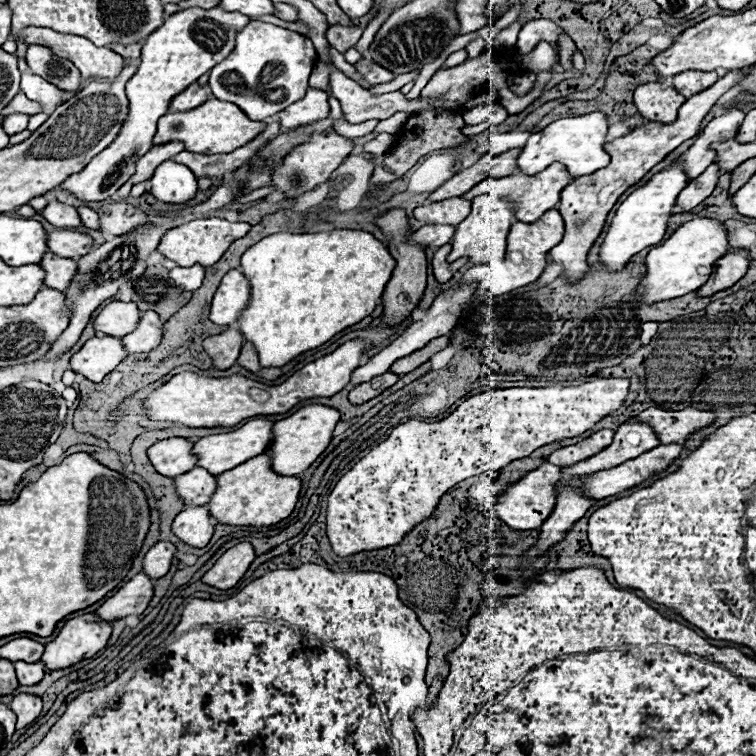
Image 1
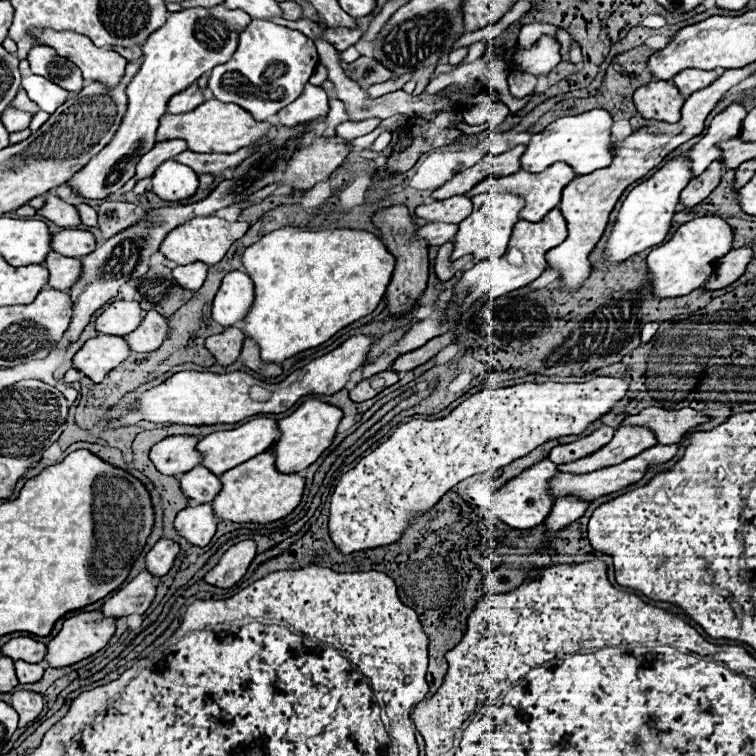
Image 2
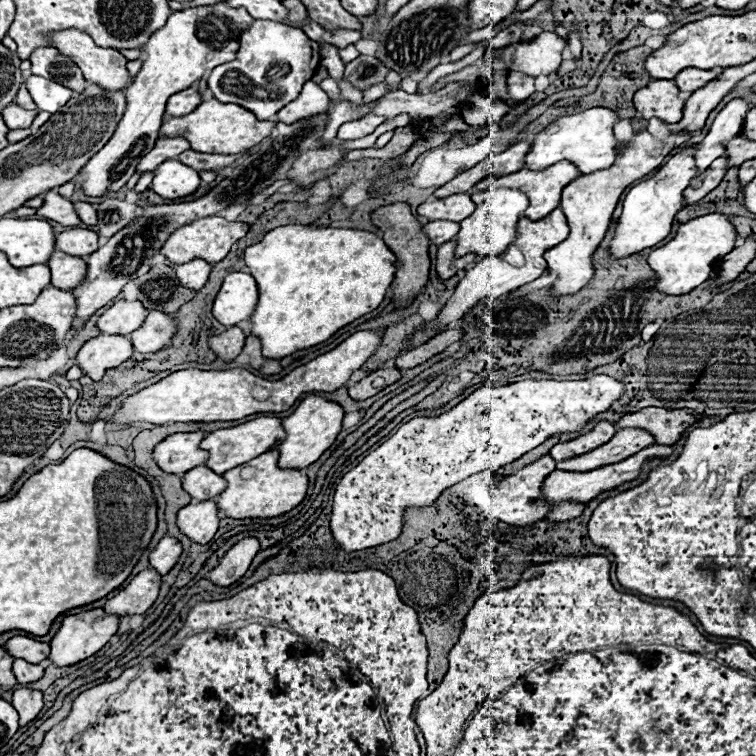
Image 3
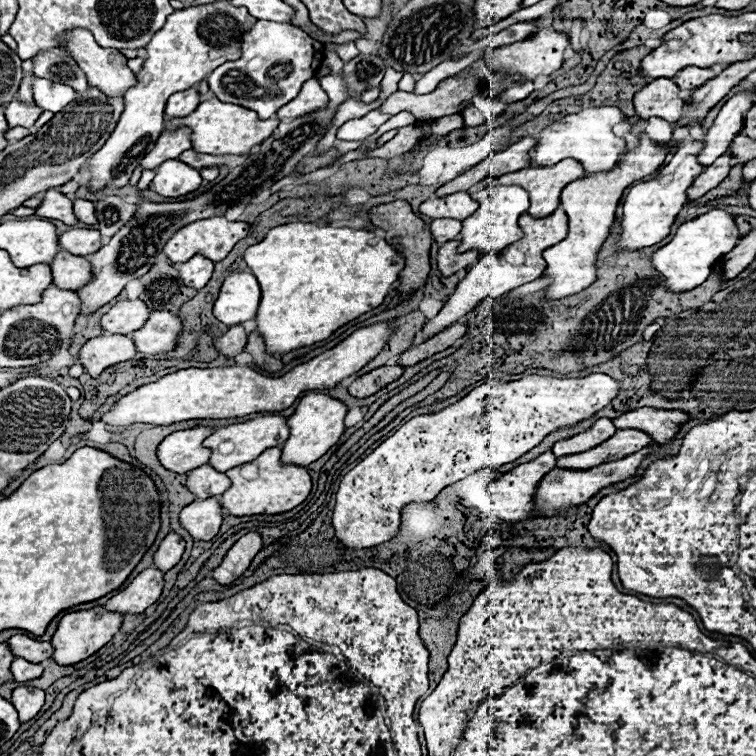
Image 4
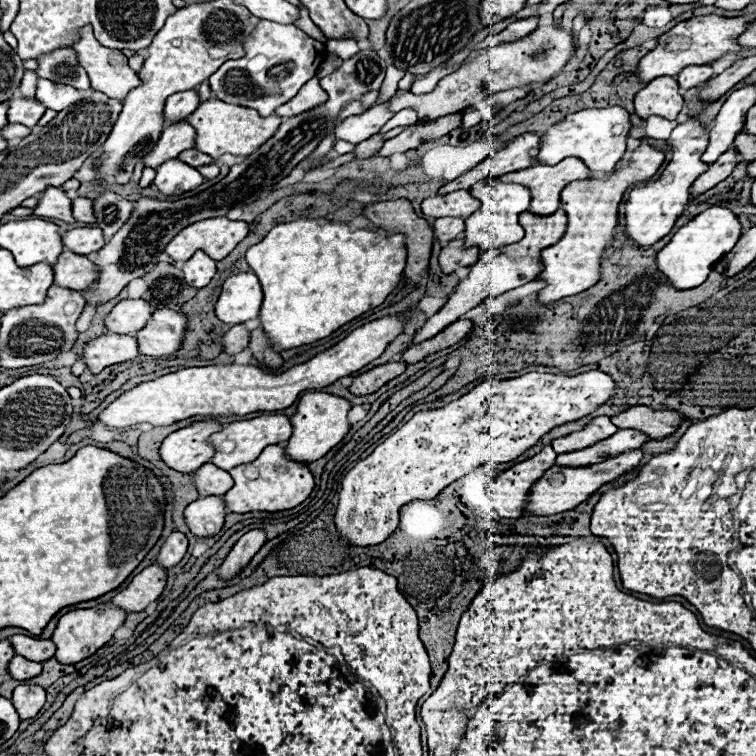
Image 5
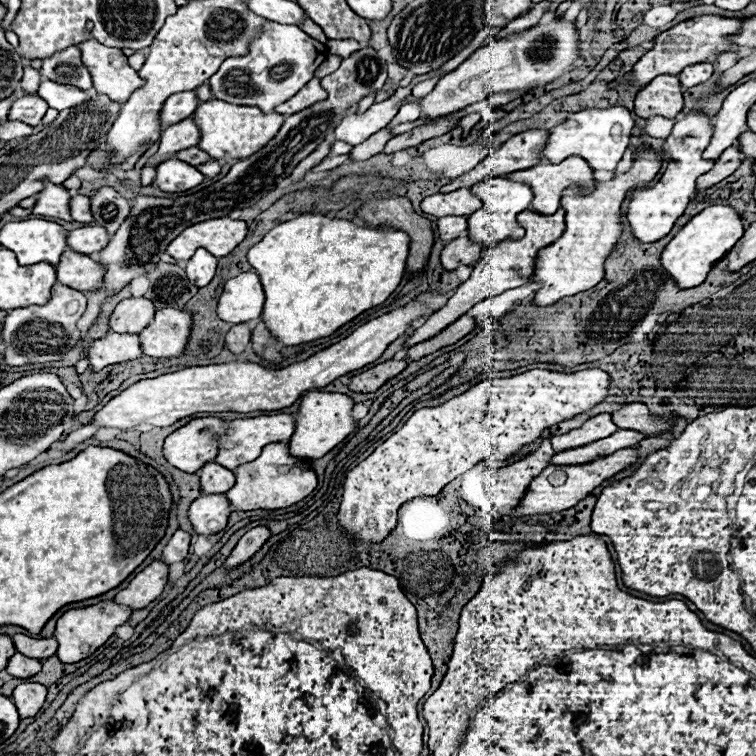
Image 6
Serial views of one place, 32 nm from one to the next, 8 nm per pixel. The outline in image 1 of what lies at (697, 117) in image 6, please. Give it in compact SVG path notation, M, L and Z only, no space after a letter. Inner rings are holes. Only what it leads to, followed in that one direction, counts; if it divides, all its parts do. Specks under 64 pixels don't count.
M672 162L670 166L666 166L658 174L654 174L644 186L638 186L620 204L620 208L608 228L606 240L602 244L600 262L604 262L610 270L620 270L634 254L638 254L640 250L644 250L648 246L656 246L658 242L662 242L668 220L672 216L672 208L676 204L676 198L682 192L682 188L686 188L686 184L688 184L688 174L680 166L680 162Z

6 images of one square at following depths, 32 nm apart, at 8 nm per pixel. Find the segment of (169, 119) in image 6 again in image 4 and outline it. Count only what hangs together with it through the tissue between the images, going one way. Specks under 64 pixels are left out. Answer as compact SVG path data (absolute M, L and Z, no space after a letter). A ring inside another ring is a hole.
M190 88L190 90L184 90L184 92L176 92L168 98L166 102L166 118L172 120L172 118L184 118L188 116L190 112L194 112L200 104L200 94L198 94L198 88Z

